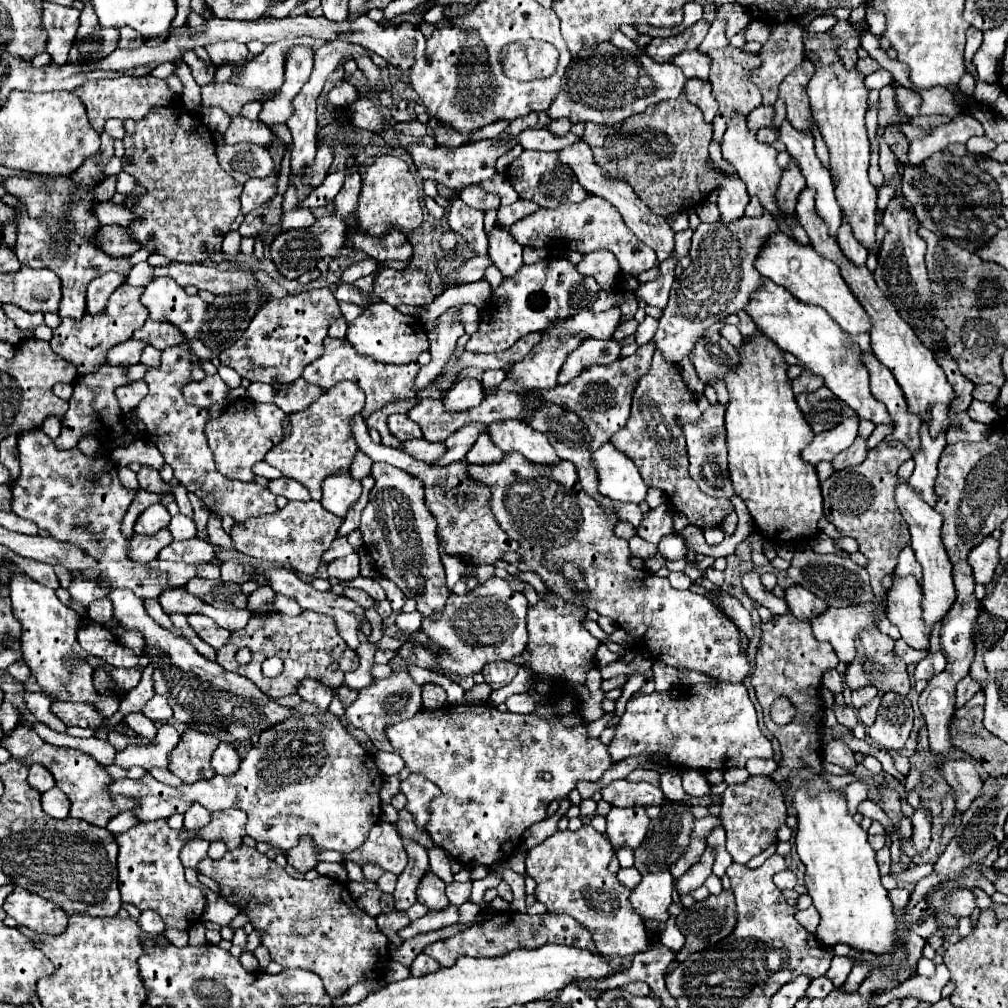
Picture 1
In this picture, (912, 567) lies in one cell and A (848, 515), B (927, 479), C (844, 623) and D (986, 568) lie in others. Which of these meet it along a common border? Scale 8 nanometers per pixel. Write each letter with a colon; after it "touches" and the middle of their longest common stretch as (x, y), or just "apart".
A: touches (898, 556)
B: apart
C: apart
D: apart

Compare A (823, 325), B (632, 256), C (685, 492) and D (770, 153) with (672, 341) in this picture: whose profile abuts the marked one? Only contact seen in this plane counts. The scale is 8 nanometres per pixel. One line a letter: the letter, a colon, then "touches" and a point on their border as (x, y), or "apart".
A: touches (753, 292)
B: apart
C: touches (665, 360)
D: touches (772, 213)

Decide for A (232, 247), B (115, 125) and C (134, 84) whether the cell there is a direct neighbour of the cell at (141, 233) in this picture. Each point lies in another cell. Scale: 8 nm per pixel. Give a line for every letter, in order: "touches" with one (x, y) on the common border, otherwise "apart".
A: touches (223, 239)
B: touches (124, 130)
C: touches (149, 111)

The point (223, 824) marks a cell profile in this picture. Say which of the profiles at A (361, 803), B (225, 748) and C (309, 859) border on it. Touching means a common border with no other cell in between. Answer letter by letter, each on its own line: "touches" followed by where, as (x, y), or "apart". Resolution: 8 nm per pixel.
A: touches (235, 809)
B: apart
C: apart

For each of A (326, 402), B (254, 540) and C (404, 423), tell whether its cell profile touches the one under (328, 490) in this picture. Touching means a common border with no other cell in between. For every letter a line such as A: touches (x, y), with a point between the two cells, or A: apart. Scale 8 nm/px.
A: touches (325, 479)
B: touches (329, 510)
C: apart

